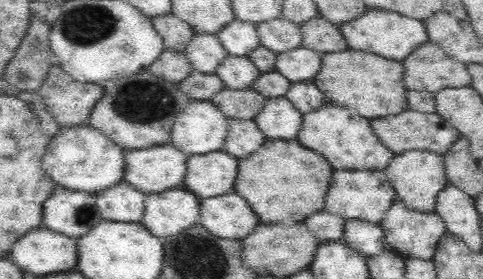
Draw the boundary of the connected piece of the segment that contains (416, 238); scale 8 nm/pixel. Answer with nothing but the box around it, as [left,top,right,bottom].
[379,201,447,260]

